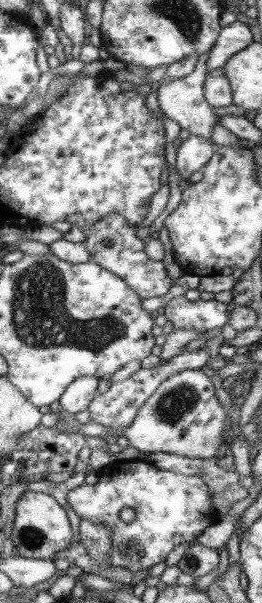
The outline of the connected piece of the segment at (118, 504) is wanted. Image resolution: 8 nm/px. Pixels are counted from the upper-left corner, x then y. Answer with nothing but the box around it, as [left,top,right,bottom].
[67,460,217,572]

